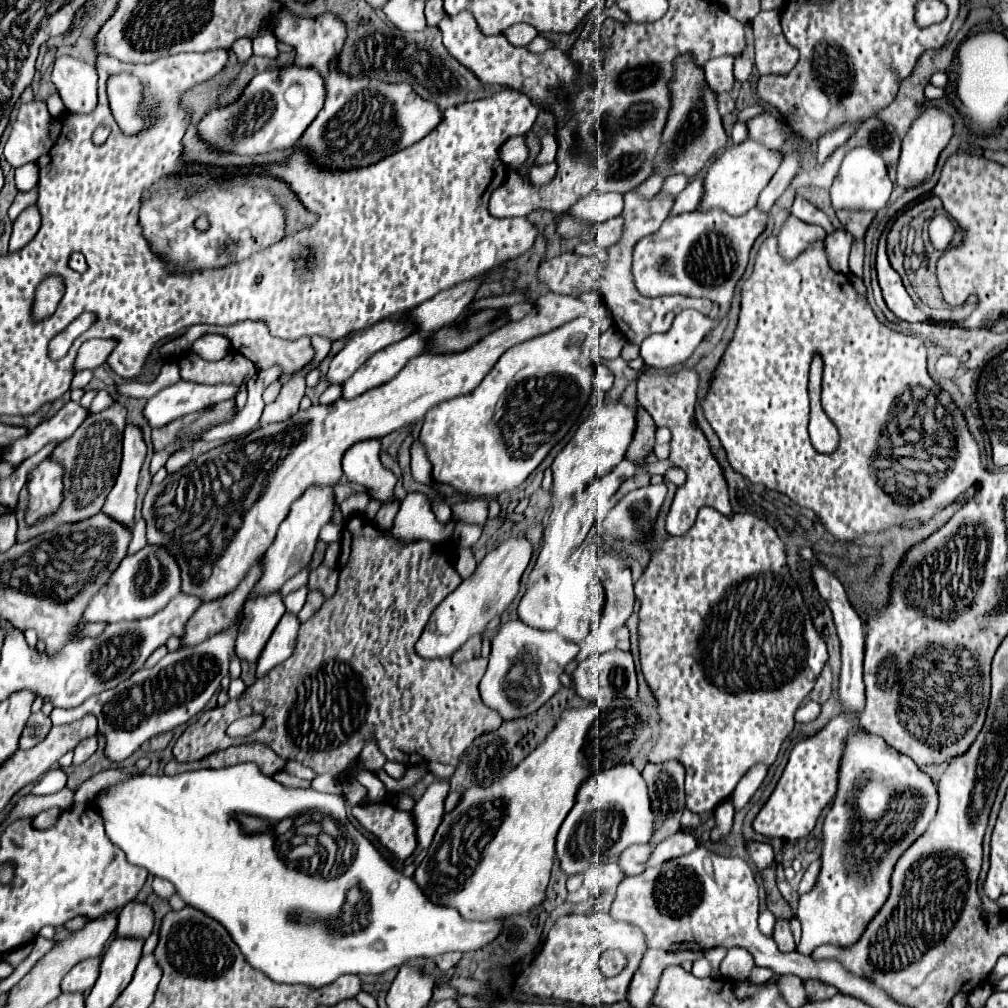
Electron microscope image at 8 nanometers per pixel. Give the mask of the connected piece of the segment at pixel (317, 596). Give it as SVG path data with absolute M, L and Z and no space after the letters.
M310 592L308 598L306 598L304 608L302 608L300 614L298 614L298 618L300 618L302 622L306 622L306 620L308 620L308 618L322 606L322 602L324 602L324 596L322 596L320 592Z

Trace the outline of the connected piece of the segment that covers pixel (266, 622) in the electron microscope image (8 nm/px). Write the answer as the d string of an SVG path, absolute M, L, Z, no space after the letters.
M278 592L272 596L260 596L244 606L240 632L236 638L236 654L248 664L256 664L270 634L286 612Z

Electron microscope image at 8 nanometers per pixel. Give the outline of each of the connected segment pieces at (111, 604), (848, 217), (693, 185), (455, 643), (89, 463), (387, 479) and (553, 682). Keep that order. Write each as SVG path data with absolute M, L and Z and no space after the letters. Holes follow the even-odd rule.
M146 544L140 552L136 554L130 554L126 556L120 566L116 568L116 572L112 574L112 578L108 580L108 584L92 598L90 606L86 608L84 612L84 620L86 622L98 622L98 620L106 620L106 622L122 622L122 620L140 620L144 616L152 616L154 612L158 612L160 608L164 608L164 604L168 604L174 596L180 594L180 568L174 560L174 556L166 550L166 548L160 548L160 546L152 546L152 544ZM148 556L154 556L160 560L162 564L162 572L164 572L164 578L162 578L162 584L158 588L158 592L154 594L144 594L142 588L138 586L136 582L136 576L138 576L138 566L144 558Z
M848 210L840 212L840 224L844 226L844 230L848 230L854 236L854 240L860 242L864 240L872 220L874 220L872 212L848 212Z
M694 176L694 178L690 178L688 186L674 200L670 216L678 216L678 214L684 214L684 212L694 212L698 208L700 196L702 196L702 176Z
M510 538L496 550L488 552L478 564L476 572L466 578L450 596L446 596L444 602L440 602L432 612L420 640L416 642L416 652L422 658L450 658L472 636L482 636L488 628L488 622L494 616L500 616L520 592L520 578L528 568L530 556L532 544L526 538Z
M114 404L108 410L88 416L84 424L80 424L80 428L68 440L60 442L52 450L50 458L60 460L60 464L64 464L64 500L56 510L56 516L48 516L48 520L44 520L44 524L36 524L36 528L24 528L24 508L28 506L28 488L24 486L14 510L18 523L17 542L24 542L44 532L56 530L56 526L64 522L78 522L90 518L102 510L104 500L118 476L118 466L122 456L122 432L124 432L124 406Z
M360 440L360 444L354 444L348 452L344 452L342 470L350 482L364 486L372 498L388 502L394 500L392 490L396 476L380 464L378 454L380 440Z
M520 618L510 620L502 624L492 638L490 664L480 682L480 696L490 708L496 708L504 720L528 716L560 688L560 674L576 654L578 644L566 640L556 630L536 630L520 622Z

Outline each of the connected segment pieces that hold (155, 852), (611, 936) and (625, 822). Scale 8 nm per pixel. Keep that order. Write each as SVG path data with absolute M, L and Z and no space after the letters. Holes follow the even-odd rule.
M256 764L190 770L176 776L134 774L102 788L94 796L94 806L104 820L108 838L126 852L128 862L146 868L152 876L172 882L186 904L206 912L230 932L252 968L280 984L308 984L320 988L342 974L380 974L404 964L408 958L434 958L452 950L480 950L496 940L504 926L500 918L468 922L462 920L454 908L432 904L412 878L394 870L370 840L348 822L342 794L322 794L312 788L286 788L264 776ZM314 812L344 822L344 834L356 848L348 870L332 880L292 870L276 856L274 830L278 824L282 822L282 828L308 824ZM354 886L362 890L362 898L350 904L348 894Z
M568 914L556 920L552 930L548 932L542 952L534 958L528 970L524 970L518 976L516 984L522 992L534 996L578 1002L584 1006L596 1006L600 1002L612 1004L626 998L628 984L644 952L646 952L646 942L640 928L626 922L616 922L614 918L610 918L610 914L590 914L590 916ZM608 948L618 948L620 952L624 952L628 960L626 968L612 978L602 976L602 972L598 970L598 958Z
M616 764L598 772L598 778L596 774L592 774L590 780L584 780L584 786L580 786L576 804L568 812L558 832L556 858L560 860L560 866L568 876L578 874L590 864L608 860L632 844L648 844L652 836L652 824L654 816L640 770L634 764ZM616 820L620 820L620 828L612 828ZM596 828L602 828L602 844L594 844Z

